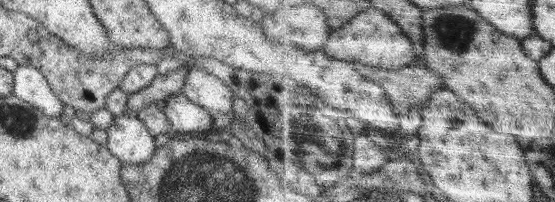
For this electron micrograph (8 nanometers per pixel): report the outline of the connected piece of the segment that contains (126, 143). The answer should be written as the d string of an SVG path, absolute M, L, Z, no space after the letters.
M126 114L115 116L106 133L108 139L105 147L121 160L122 165L146 163L157 149L154 136L143 121Z

